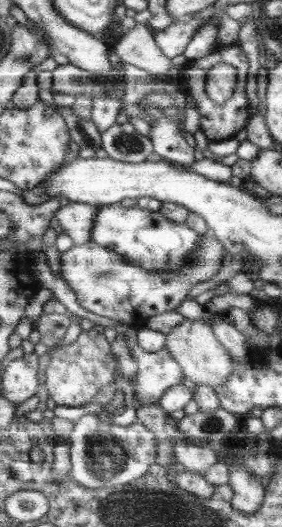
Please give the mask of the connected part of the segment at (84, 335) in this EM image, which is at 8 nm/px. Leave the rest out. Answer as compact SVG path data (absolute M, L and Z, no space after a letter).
M98 329L82 330L76 341L69 345L54 346L49 355L50 365L46 367L44 384L49 398L57 404L90 408L90 403L98 391L115 381L115 358L110 351L108 340Z

